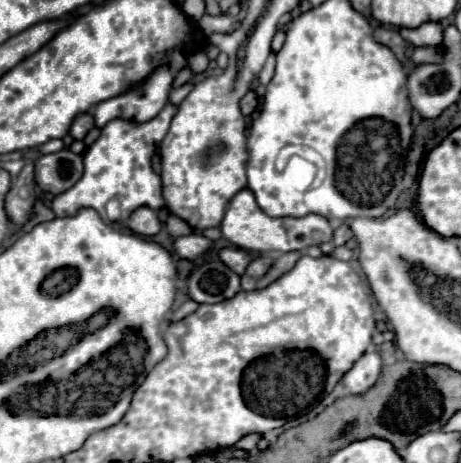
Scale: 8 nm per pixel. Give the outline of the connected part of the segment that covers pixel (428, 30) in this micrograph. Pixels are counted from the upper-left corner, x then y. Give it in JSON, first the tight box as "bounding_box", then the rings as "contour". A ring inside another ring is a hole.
{"bounding_box":[398,21,442,47],"contour":[[[436,21],[424,23],[422,27],[416,27],[416,29],[400,29],[398,33],[414,47],[424,47],[424,45],[436,47],[442,43],[442,25]]]}

